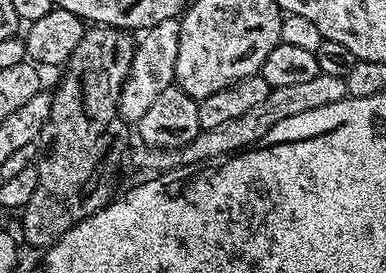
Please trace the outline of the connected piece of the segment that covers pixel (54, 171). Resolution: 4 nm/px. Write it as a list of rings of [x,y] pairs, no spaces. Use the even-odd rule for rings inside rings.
[[[93,24],[93,25],[90,25],[88,29],[86,29],[85,35],[83,36],[83,40],[79,40],[79,48],[75,48],[75,52],[73,53],[72,56],[69,57],[69,61],[63,70],[63,73],[65,73],[65,79],[63,79],[62,82],[58,84],[57,90],[54,89],[52,91],[53,103],[51,104],[51,112],[47,116],[47,120],[45,121],[45,127],[41,129],[41,136],[39,139],[39,157],[37,158],[35,162],[37,171],[39,172],[39,185],[36,186],[34,194],[31,195],[31,200],[27,200],[27,204],[24,206],[24,208],[20,211],[20,214],[19,214],[19,217],[21,217],[21,234],[22,234],[22,235],[20,234],[20,237],[23,239],[23,242],[24,242],[23,237],[25,237],[25,242],[27,245],[41,246],[40,248],[48,248],[48,247],[54,246],[54,244],[56,244],[56,242],[58,242],[58,240],[61,237],[63,237],[65,233],[67,233],[68,230],[71,229],[72,226],[74,226],[75,224],[79,224],[87,216],[91,216],[93,213],[95,213],[95,211],[103,209],[105,205],[107,205],[108,202],[113,201],[115,197],[115,189],[113,190],[113,181],[115,181],[117,178],[117,169],[119,169],[121,166],[121,153],[124,152],[125,145],[127,145],[129,142],[129,134],[131,138],[130,127],[127,125],[125,119],[122,118],[121,115],[118,114],[117,112],[117,98],[119,97],[119,95],[121,95],[121,85],[125,83],[125,77],[127,76],[127,72],[131,68],[131,60],[133,59],[134,45],[135,45],[135,38],[134,38],[134,35],[130,33],[130,31],[120,30],[118,26],[103,26],[100,24]],[[69,147],[74,148],[73,152],[75,155],[77,155],[77,158],[78,158],[77,160],[72,162],[70,170],[69,170]]]

